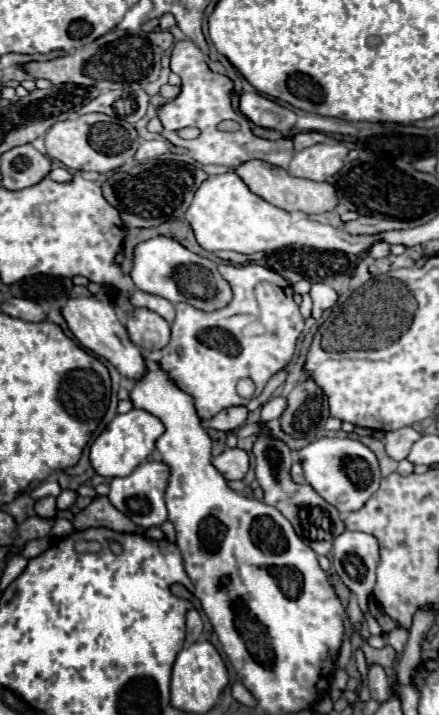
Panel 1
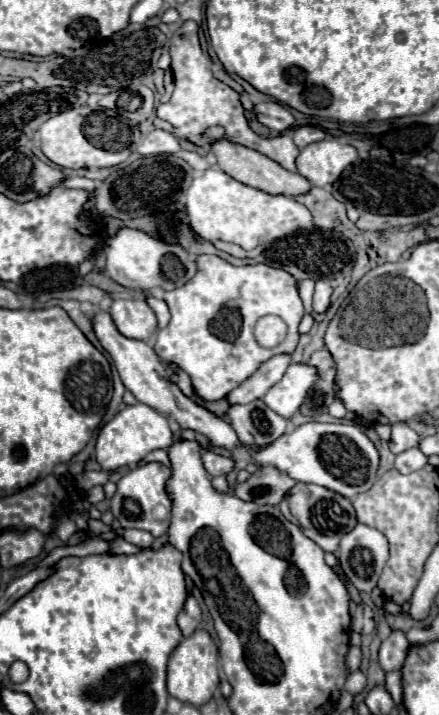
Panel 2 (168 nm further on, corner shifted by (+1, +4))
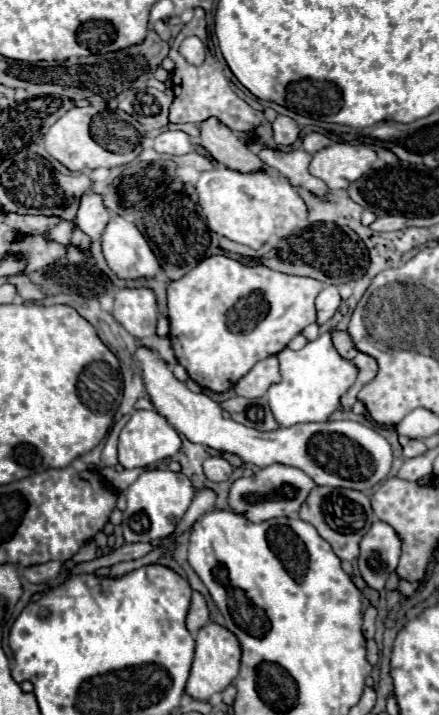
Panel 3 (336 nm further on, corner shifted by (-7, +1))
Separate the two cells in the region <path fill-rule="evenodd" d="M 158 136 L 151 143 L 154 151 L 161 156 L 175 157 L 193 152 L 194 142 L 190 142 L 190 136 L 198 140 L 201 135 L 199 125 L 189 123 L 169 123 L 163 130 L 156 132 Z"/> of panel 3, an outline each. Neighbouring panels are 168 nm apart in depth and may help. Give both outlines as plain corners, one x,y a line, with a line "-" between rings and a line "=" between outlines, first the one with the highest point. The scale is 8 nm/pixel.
193,122
177,124
169,123
166,128
172,131
185,132
185,134
189,134
189,136
193,137
195,140
198,140
201,135
199,125
194,124
=
167,128
156,132
158,136
151,143
154,151
161,156
175,157
193,152
194,142
190,142
189,134
180,131
172,131

